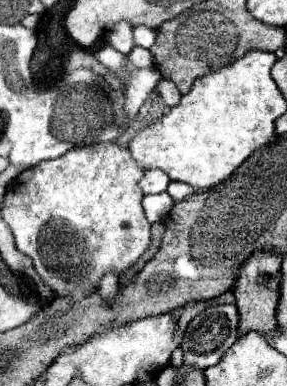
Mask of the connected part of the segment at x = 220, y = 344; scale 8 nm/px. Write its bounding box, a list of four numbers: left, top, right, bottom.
[183,304,239,370]

